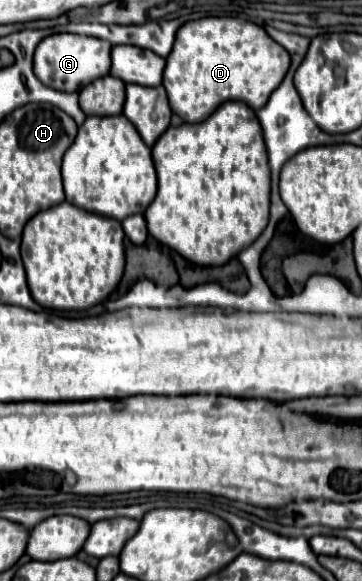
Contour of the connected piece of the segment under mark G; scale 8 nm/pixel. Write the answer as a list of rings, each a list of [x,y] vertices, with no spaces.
[[[73,33],[49,35],[35,49],[35,75],[47,87],[59,91],[79,91],[93,79],[99,79],[105,73],[109,73],[109,51],[111,45],[97,37],[85,37]]]

